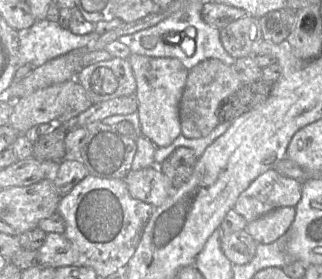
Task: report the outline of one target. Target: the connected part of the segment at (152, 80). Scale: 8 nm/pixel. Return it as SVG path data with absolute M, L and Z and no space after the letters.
M131 54L128 58L136 79L136 98L142 135L157 148L169 146L180 135L180 100L189 71L177 58Z

